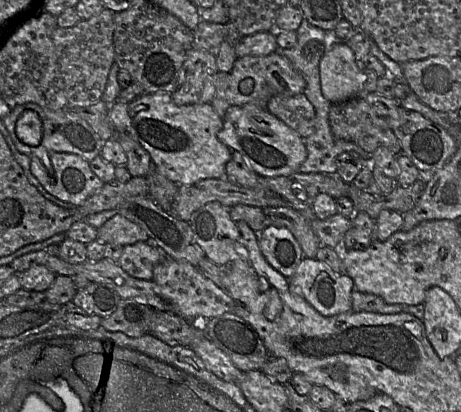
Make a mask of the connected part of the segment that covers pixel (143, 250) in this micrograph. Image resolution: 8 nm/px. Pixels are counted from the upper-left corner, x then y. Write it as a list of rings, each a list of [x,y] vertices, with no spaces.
[[[136,242],[123,247],[117,263],[133,278],[152,280],[158,261],[156,246],[149,242]]]

